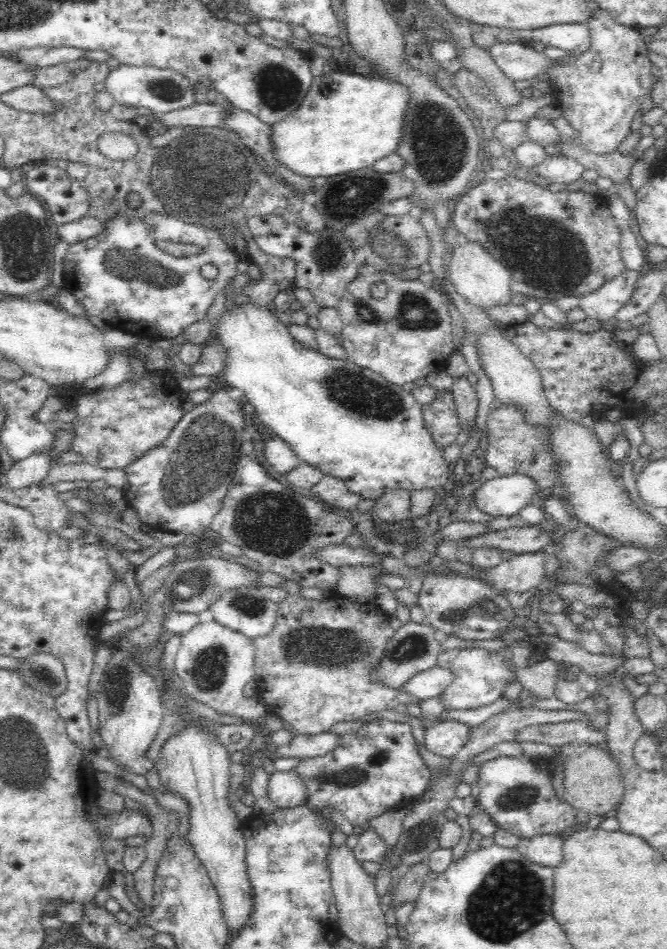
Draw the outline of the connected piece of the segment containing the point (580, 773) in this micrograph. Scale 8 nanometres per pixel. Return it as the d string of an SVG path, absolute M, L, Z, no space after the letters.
M568 743L555 748L555 758L564 773L565 801L586 815L607 816L613 813L622 794L623 785L616 760L603 746Z

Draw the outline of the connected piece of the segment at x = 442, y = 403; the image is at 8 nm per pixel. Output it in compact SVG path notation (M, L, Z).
M451 391L437 394L430 404L421 405L426 429L438 447L447 447L458 439L459 414Z

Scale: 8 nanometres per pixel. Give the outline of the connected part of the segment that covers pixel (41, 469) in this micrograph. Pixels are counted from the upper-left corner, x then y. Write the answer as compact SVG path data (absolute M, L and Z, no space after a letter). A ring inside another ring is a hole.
M49 449L44 453L33 453L30 457L14 462L7 473L5 486L10 489L20 489L40 483L48 476L54 460L52 449Z

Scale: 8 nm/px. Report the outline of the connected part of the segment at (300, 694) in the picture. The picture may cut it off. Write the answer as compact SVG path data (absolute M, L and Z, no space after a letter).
M330 594L322 602L301 595L288 596L279 603L274 628L263 637L253 639L256 698L262 700L267 713L273 713L292 725L300 735L328 732L334 724L360 719L399 705L418 705L424 702L414 698L403 686L387 686L374 678L375 668L385 653L395 630L389 625L389 616L374 602L357 603L349 598Z

